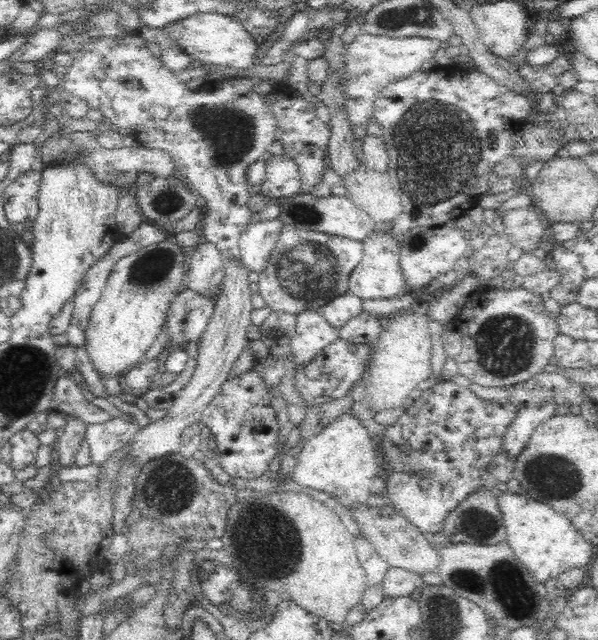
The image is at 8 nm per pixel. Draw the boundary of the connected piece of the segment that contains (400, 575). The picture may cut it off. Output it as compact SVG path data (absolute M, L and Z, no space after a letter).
M390 567L384 576L383 594L389 598L416 596L425 585L422 575L402 568Z

